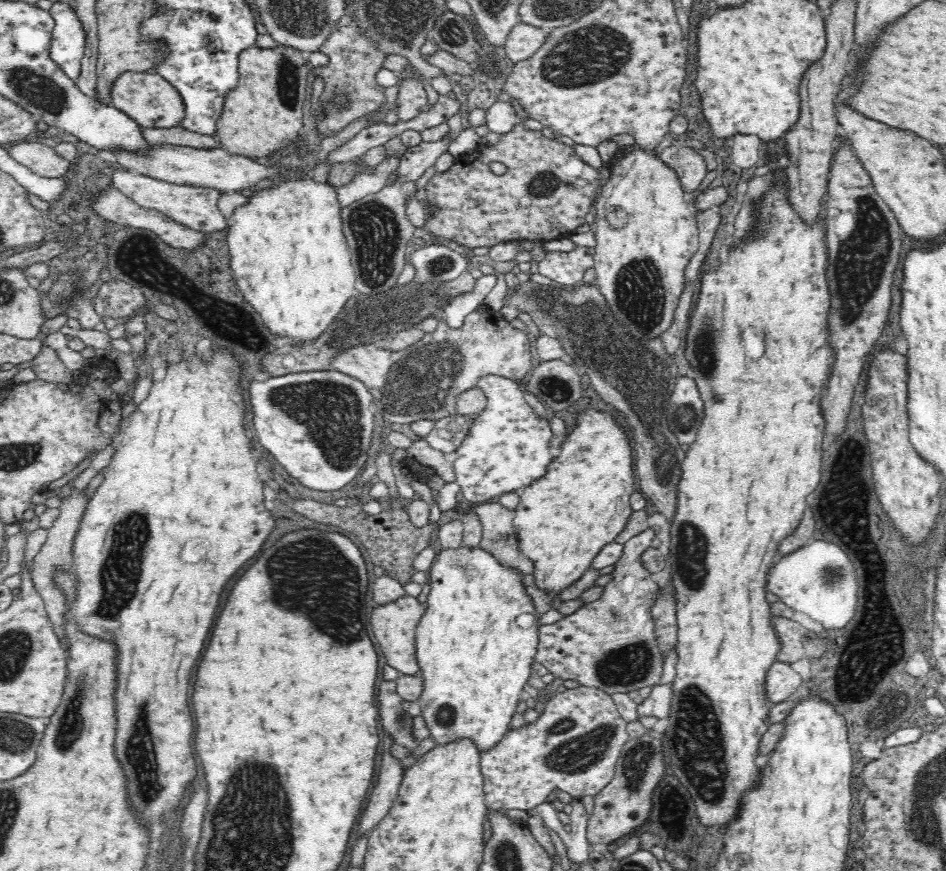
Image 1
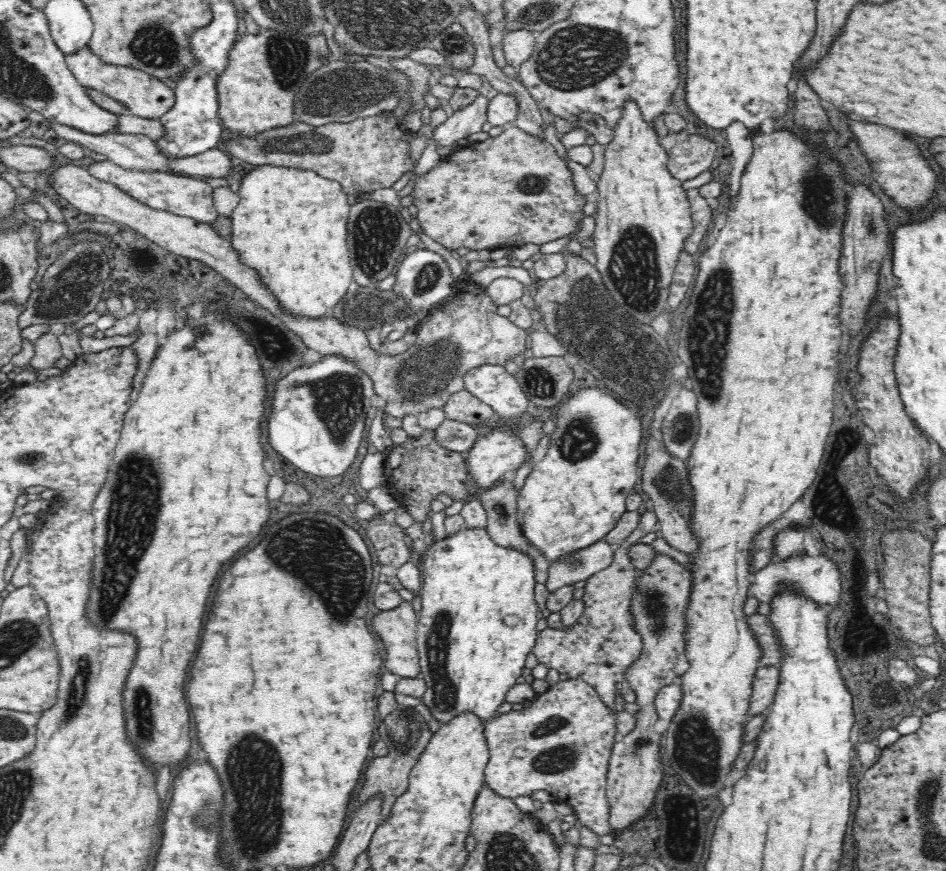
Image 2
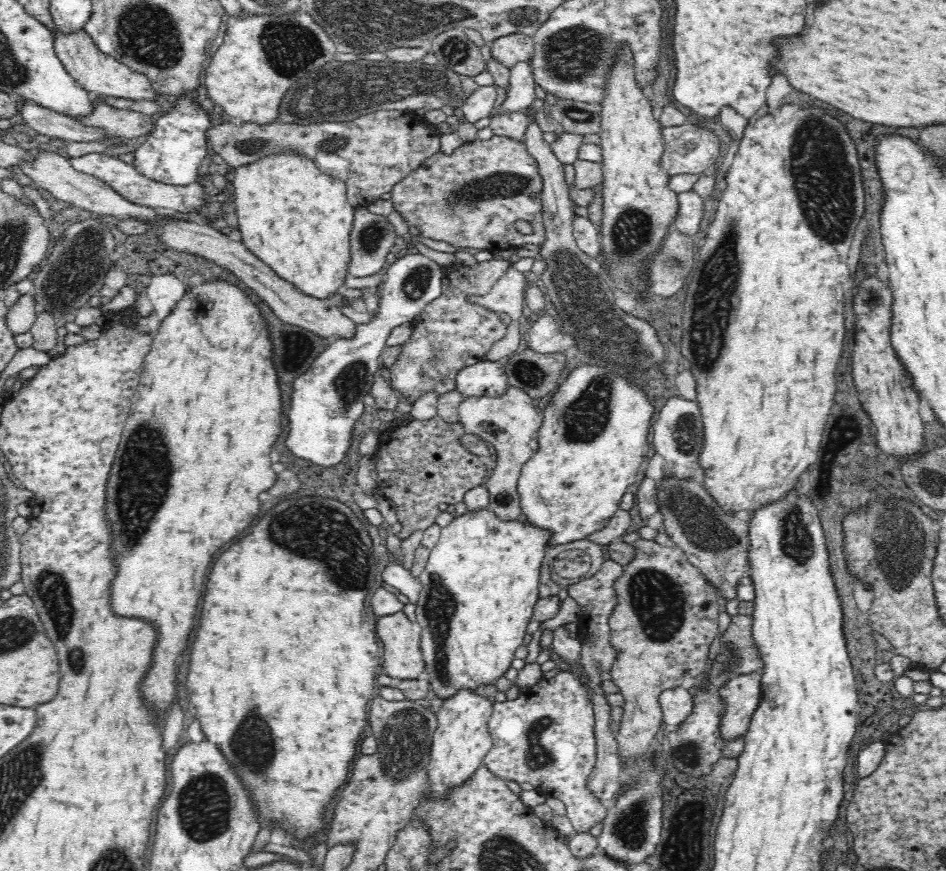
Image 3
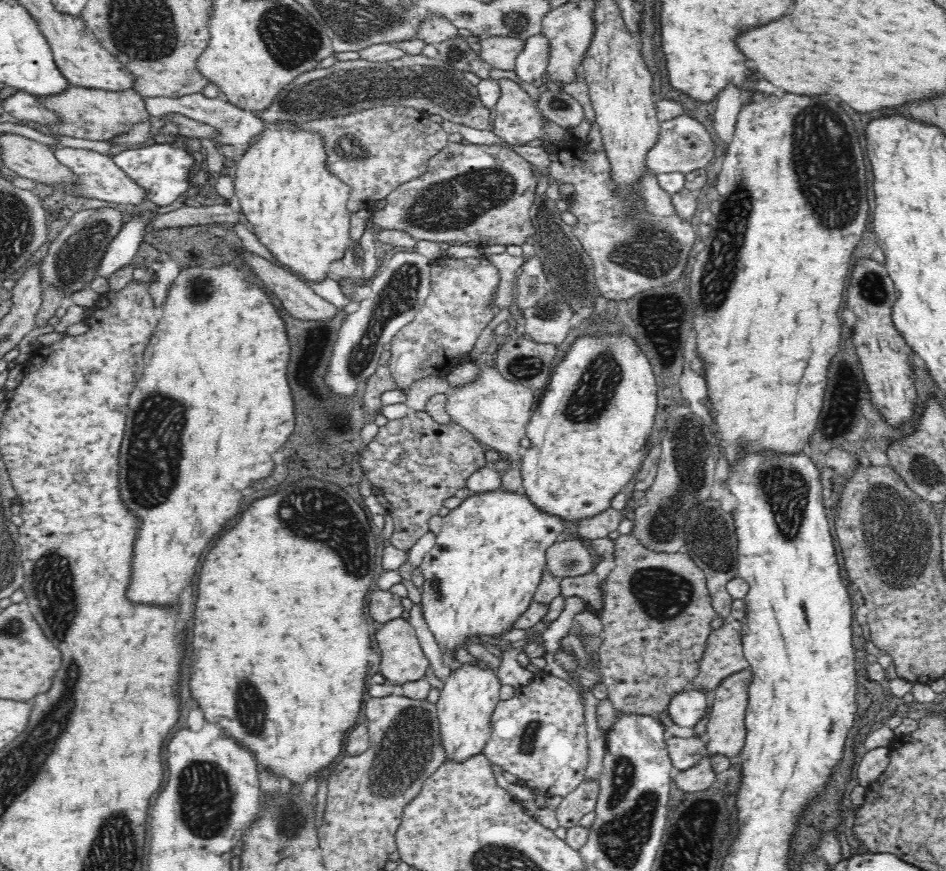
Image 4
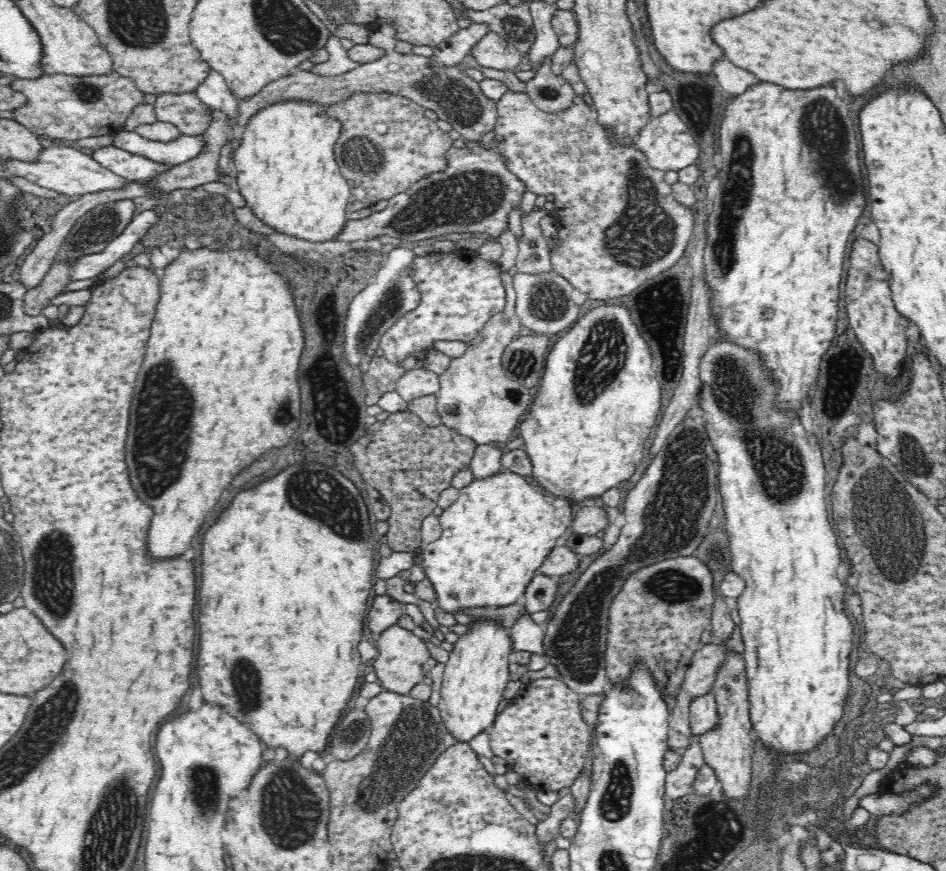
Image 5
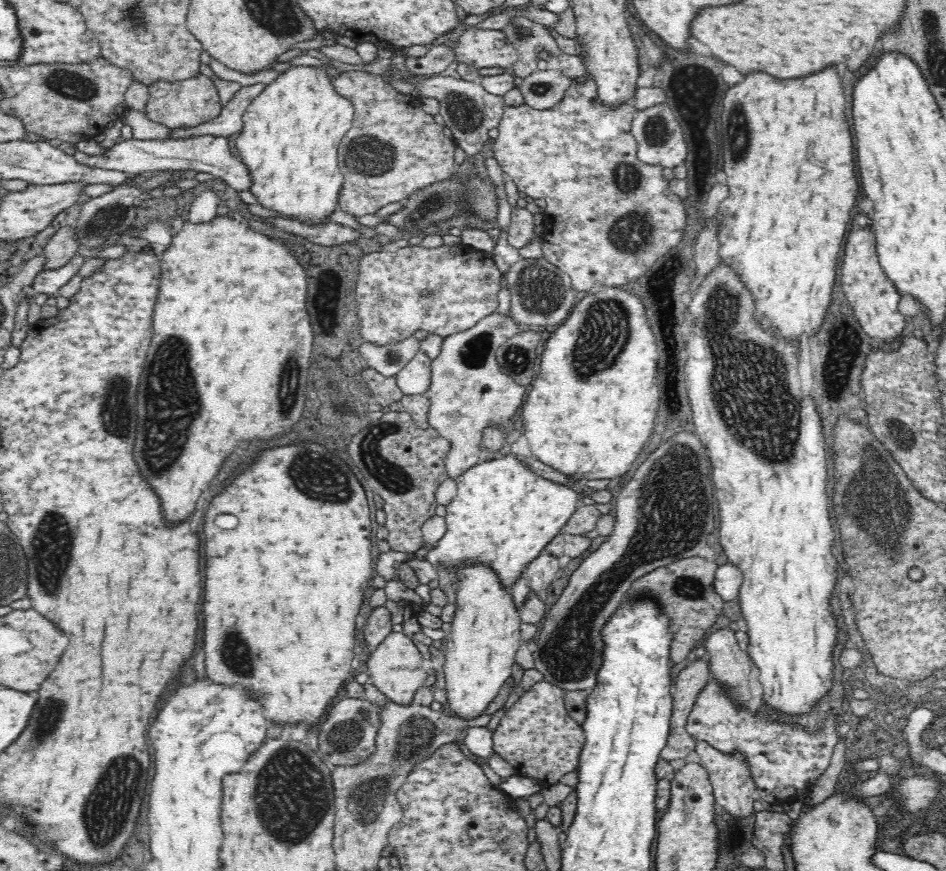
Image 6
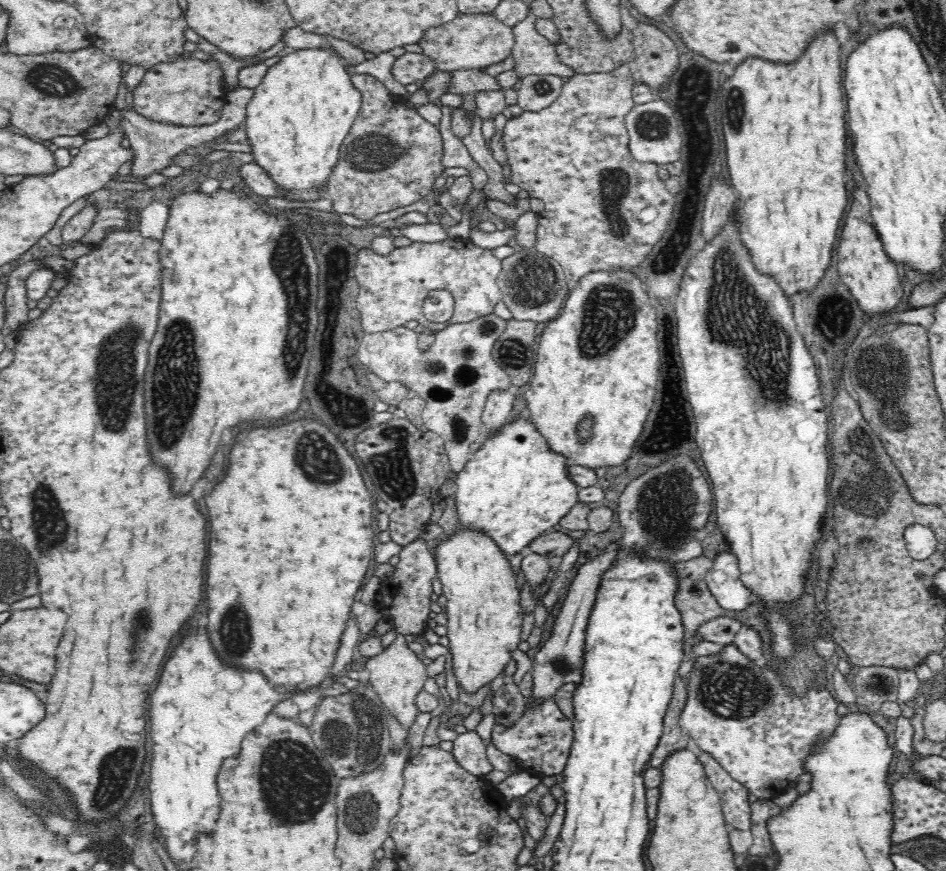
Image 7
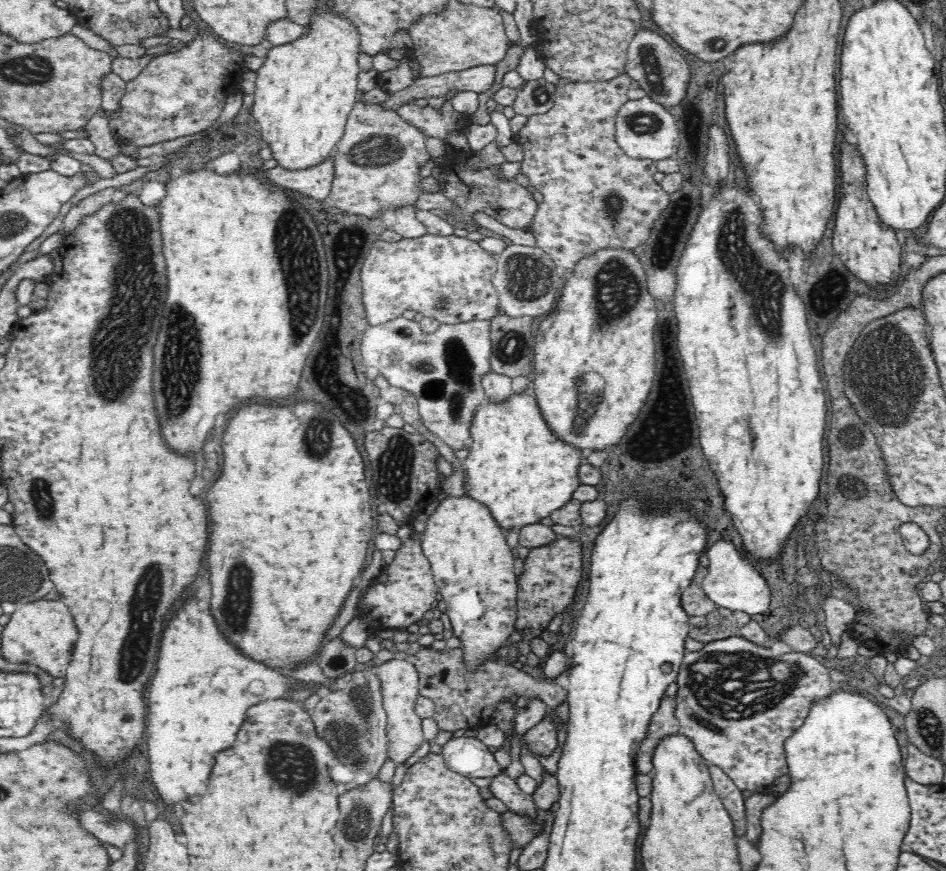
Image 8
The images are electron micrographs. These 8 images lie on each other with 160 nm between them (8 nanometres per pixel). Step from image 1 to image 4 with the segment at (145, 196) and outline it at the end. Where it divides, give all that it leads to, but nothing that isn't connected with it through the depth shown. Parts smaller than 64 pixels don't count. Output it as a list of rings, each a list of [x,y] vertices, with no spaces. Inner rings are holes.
[[[58,146],[54,149],[55,157],[72,171],[72,178],[60,184],[50,184],[52,190],[58,190],[66,194],[68,198],[84,196],[86,198],[98,198],[118,204],[140,204],[144,202],[144,188],[136,185],[116,163],[112,157],[92,150]]]

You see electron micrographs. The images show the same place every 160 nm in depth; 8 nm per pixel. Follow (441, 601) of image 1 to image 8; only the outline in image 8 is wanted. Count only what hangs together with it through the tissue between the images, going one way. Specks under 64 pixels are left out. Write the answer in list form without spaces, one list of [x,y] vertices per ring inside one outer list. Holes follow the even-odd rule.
[[[512,393],[506,401],[486,398],[470,422],[468,455],[461,461],[468,476],[468,494],[485,504],[504,531],[539,523],[561,508],[581,485],[578,468],[582,448],[558,438],[547,425],[534,394]]]

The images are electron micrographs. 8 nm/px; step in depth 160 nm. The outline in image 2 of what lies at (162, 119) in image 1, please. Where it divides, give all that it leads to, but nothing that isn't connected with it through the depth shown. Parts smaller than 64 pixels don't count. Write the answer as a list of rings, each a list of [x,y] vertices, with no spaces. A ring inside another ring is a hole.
[[[88,45],[76,53],[66,54],[64,58],[78,83],[84,88],[99,90],[122,102],[134,116],[158,119],[174,104],[174,90],[160,79],[132,67],[106,64],[97,54],[92,53]]]

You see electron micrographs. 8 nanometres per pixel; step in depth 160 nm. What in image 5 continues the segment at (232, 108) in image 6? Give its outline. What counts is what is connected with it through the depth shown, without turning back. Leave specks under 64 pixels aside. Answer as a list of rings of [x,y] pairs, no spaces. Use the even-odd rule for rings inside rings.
[[[390,52],[378,60],[362,63],[358,68],[338,76],[318,76],[312,71],[298,71],[274,82],[268,82],[254,96],[237,100],[234,124],[244,127],[248,118],[256,110],[266,108],[266,104],[288,100],[288,98],[305,98],[330,107],[342,102],[354,92],[391,92],[405,96],[425,109],[434,110],[440,119],[451,124],[451,128],[460,134],[467,146],[478,144],[484,134],[494,130],[497,123],[497,101],[488,98],[480,88],[479,82],[470,78],[458,67],[430,67],[428,57],[413,53],[402,54]]]

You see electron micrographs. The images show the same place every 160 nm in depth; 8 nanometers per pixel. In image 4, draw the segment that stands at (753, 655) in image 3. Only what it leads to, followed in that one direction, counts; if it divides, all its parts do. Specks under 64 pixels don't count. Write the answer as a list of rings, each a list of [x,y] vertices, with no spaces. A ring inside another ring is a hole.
[[[731,619],[709,634],[706,650],[698,664],[698,674],[688,682],[686,690],[694,689],[707,694],[726,676],[748,671],[749,662],[743,653],[741,628],[739,620]]]

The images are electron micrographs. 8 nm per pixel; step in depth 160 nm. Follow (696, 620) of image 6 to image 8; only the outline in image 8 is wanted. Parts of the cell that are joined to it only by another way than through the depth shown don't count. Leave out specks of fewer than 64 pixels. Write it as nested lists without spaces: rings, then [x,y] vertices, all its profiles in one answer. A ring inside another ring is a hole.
[[[700,565],[692,582],[682,591],[681,603],[690,617],[704,616],[717,607],[717,604],[712,602],[702,588],[704,577],[707,574],[708,569]]]

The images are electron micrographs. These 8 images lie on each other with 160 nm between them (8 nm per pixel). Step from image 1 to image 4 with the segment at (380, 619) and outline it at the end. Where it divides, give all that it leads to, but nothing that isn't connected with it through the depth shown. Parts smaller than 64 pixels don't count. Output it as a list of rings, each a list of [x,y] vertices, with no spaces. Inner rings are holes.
[[[402,617],[385,622],[383,627],[376,631],[375,638],[381,650],[381,658],[377,664],[380,674],[398,688],[407,682],[420,680],[431,665],[422,650],[415,628]]]

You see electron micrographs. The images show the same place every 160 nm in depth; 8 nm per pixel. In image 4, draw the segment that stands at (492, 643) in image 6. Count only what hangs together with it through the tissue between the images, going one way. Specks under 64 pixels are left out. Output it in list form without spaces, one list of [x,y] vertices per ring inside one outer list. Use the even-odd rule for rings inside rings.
[[[477,658],[475,663],[462,663],[457,669],[451,670],[451,674],[443,681],[435,705],[444,751],[450,761],[460,763],[483,753],[491,738],[491,716],[500,701],[502,685],[496,668]]]

